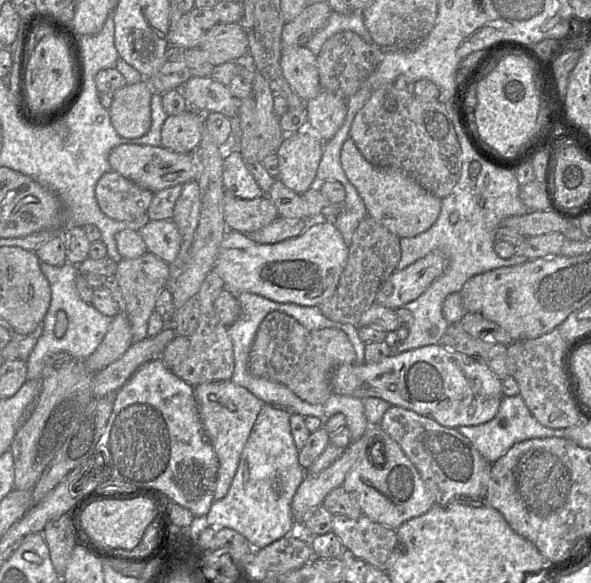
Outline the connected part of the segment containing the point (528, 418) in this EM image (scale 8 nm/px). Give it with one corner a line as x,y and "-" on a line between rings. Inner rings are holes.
520,395
504,396
497,414
490,421
475,426
460,426
456,429
470,440
481,456
489,463
493,463
504,456
517,443
535,438
565,437
565,429
553,429
540,424

